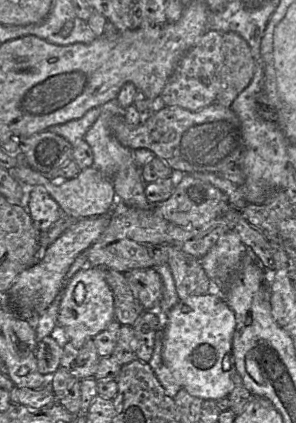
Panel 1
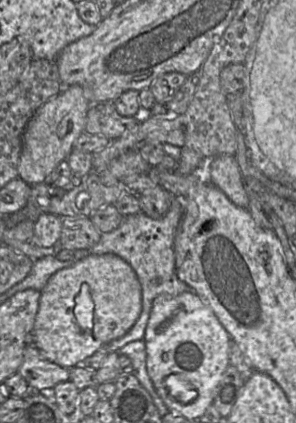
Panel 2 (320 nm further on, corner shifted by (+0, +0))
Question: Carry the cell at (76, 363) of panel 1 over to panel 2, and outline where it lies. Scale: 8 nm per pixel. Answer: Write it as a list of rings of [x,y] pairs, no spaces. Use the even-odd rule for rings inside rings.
[[[26,345],[24,359],[17,373],[41,394],[48,394],[58,383],[70,379],[70,369],[44,358],[35,345]]]

